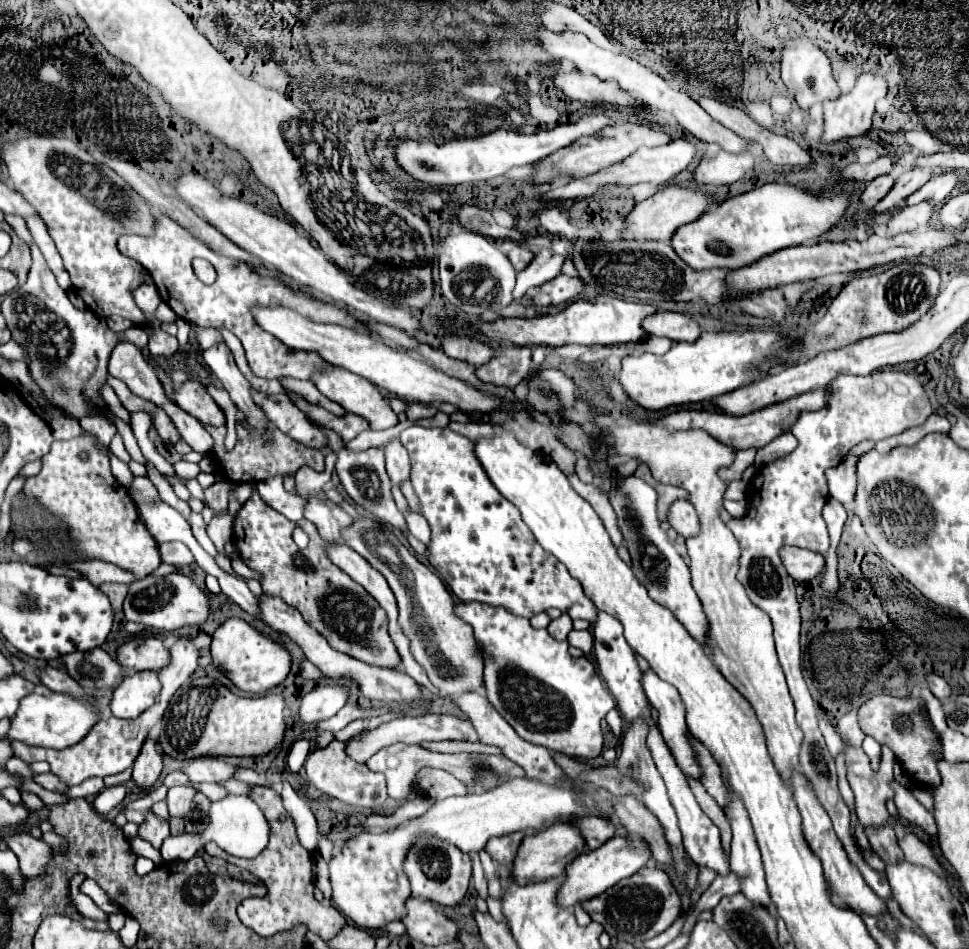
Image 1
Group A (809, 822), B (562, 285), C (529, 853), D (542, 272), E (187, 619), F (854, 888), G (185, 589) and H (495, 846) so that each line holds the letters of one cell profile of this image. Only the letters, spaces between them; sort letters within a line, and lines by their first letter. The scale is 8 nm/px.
A F
B
C
D
E G
H

